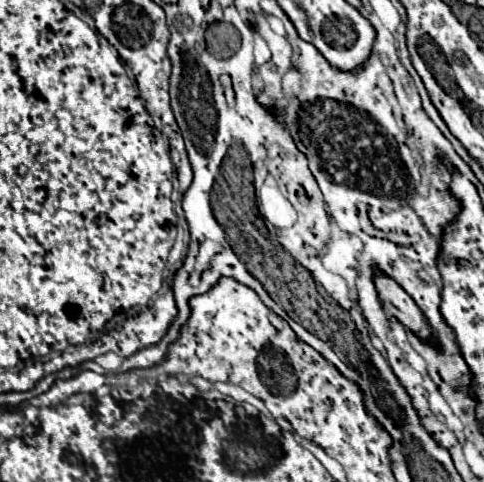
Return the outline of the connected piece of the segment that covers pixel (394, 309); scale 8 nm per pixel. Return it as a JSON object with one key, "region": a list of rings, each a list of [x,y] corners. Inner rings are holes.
{"region":[[[375,272],[373,284],[385,310],[391,316],[395,316],[403,326],[413,328],[417,336],[429,340],[429,328],[425,328],[425,316],[421,316],[421,310],[417,308],[417,304],[413,304],[413,298],[393,278],[389,278],[383,272]]]}

